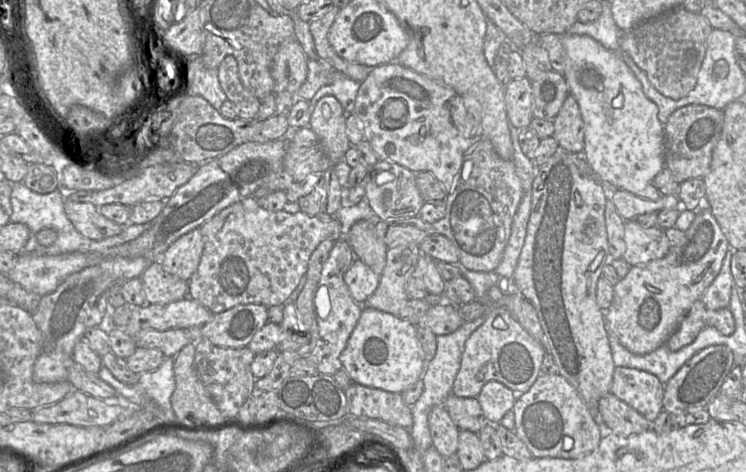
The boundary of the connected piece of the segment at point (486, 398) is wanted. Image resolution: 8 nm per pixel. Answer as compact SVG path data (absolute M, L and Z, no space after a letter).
M495 380L488 381L477 396L484 417L491 424L499 424L517 398L514 391Z

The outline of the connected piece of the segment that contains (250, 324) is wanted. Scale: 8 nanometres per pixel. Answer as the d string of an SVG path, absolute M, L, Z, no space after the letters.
M259 304L237 305L213 315L200 328L201 337L216 346L243 348L267 322L268 307Z

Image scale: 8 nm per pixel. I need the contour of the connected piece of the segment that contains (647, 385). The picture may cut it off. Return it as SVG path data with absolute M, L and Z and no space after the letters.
M615 366L610 392L651 423L663 410L664 384L650 372Z

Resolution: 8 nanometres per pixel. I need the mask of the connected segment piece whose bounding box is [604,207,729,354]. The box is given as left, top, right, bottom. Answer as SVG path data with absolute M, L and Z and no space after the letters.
M705 207L696 211L694 220L684 232L685 235L681 243L670 247L664 257L643 265L631 266L627 275L613 286L612 303L604 311L607 335L612 332L619 342L632 353L650 353L665 344L692 304L701 298L721 269L723 258L729 248L729 242L710 208Z

